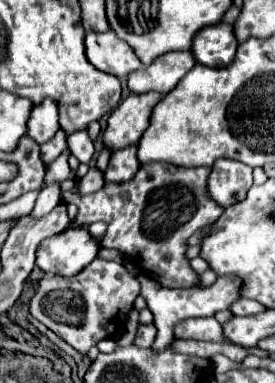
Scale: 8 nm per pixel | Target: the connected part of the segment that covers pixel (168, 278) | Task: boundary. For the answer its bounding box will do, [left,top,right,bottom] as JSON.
[62,161,223,287]

